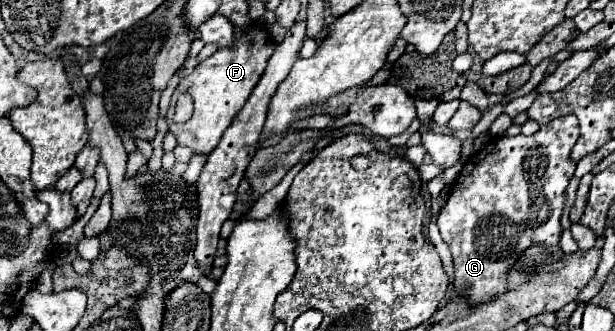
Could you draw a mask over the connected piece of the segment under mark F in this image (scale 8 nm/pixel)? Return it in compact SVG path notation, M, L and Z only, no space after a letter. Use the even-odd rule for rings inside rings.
M258 22L248 34L238 38L234 48L222 48L222 50L214 52L200 66L196 66L196 70L190 76L186 76L178 84L178 88L174 90L166 120L168 120L170 132L176 136L180 146L188 146L188 148L192 148L194 154L206 154L206 156L218 146L218 140L222 138L224 130L230 126L234 116L242 110L250 92L258 84L258 80L266 68L266 62L270 58L270 52L274 52L274 40L270 38L268 28L262 22ZM184 92L188 92L194 100L194 114L188 122L176 124L174 122L174 104L176 104L178 96Z

